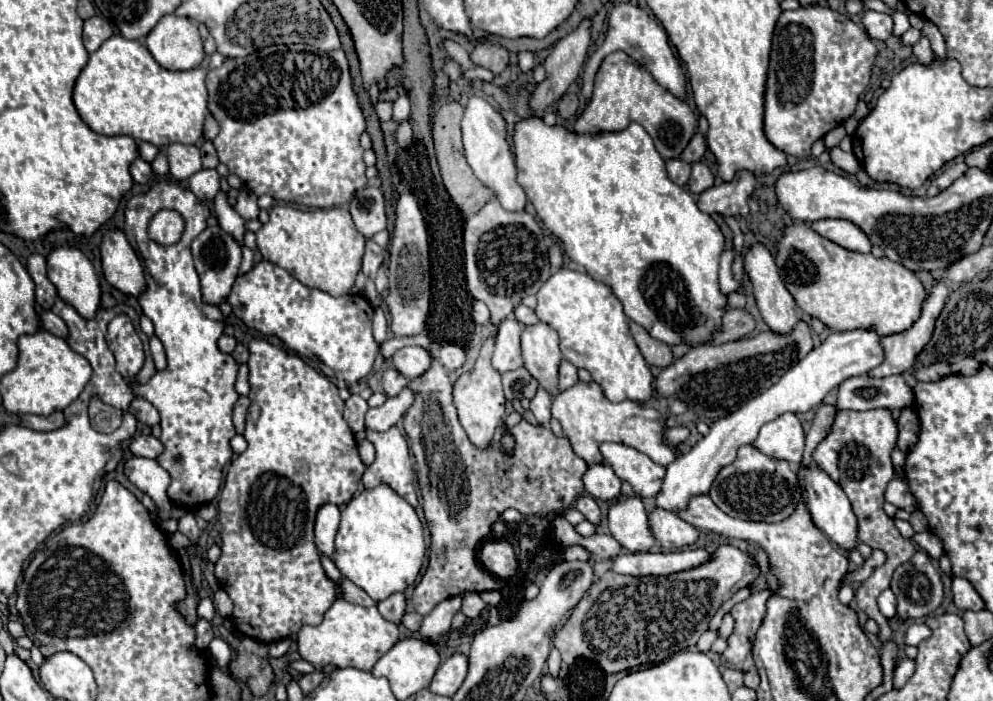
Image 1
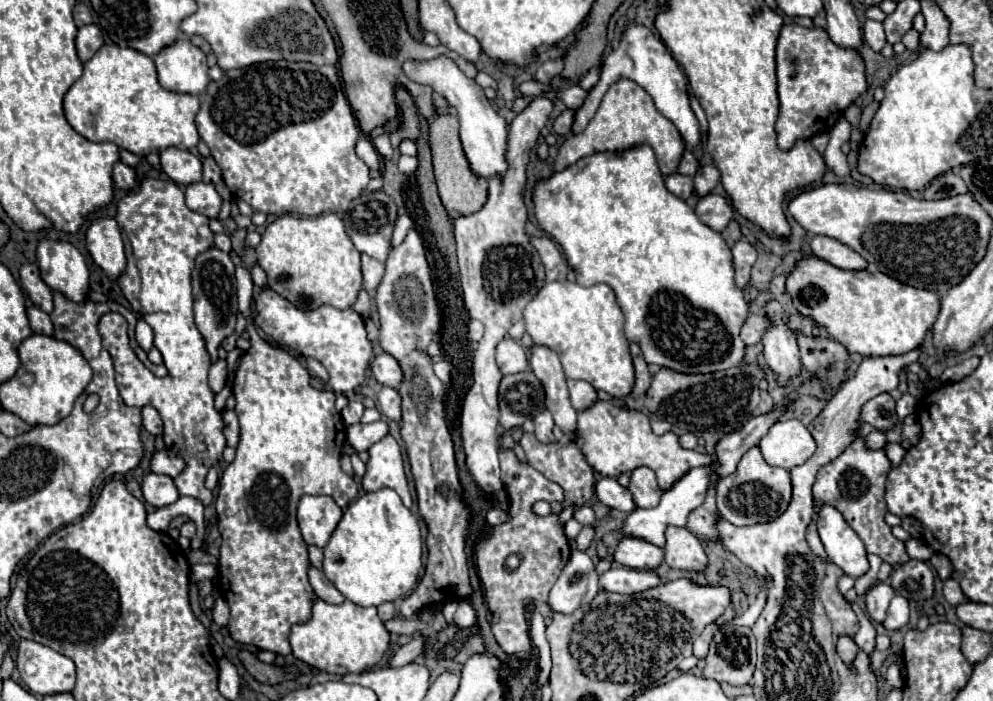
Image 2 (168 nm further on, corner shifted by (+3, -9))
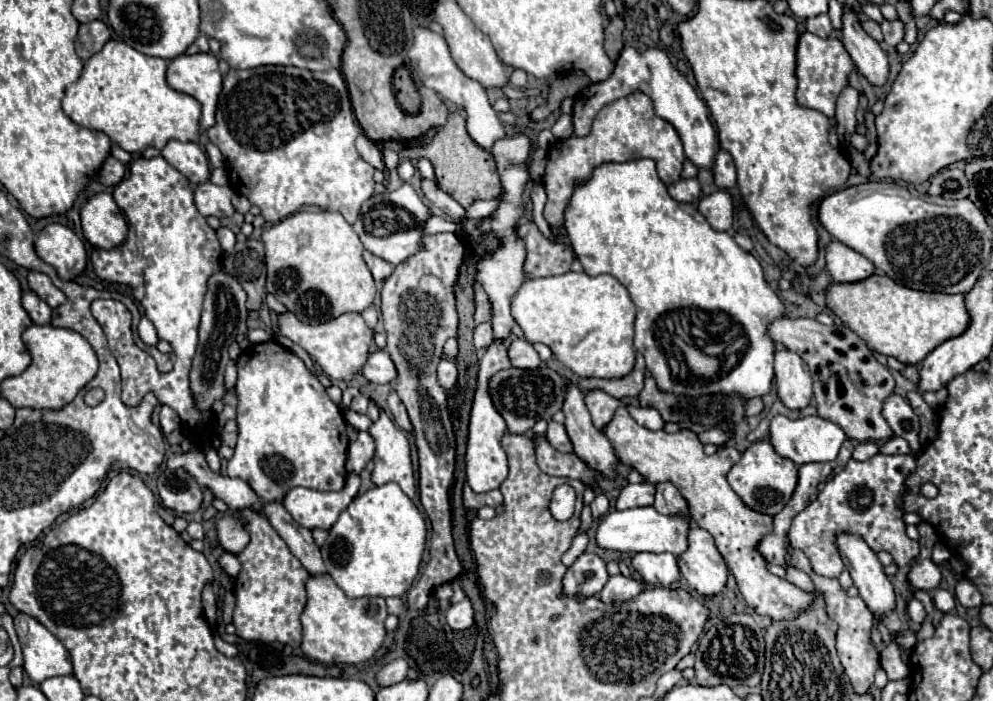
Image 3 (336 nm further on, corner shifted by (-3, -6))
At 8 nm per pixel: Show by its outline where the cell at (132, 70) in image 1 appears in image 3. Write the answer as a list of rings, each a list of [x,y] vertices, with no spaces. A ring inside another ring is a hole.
[[[110,39],[84,63],[80,79],[64,91],[62,109],[74,123],[106,133],[128,153],[142,153],[146,147],[162,149],[170,139],[198,141],[200,103],[166,83],[166,67],[164,59],[148,57],[124,41]]]

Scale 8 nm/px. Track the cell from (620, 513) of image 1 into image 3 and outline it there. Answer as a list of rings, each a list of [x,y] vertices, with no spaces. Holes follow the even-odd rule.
[[[636,553],[632,557],[632,567],[648,585],[670,587],[672,583],[680,581],[678,559],[672,553]]]

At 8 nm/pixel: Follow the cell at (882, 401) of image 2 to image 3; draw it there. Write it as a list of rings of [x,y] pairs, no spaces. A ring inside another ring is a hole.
[[[890,395],[890,399],[886,399],[884,409],[882,409],[884,419],[890,423],[890,427],[894,429],[896,437],[902,437],[910,443],[910,453],[914,457],[918,457],[922,445],[918,441],[918,433],[920,433],[920,419],[918,415],[912,411],[912,407],[906,403],[904,397],[900,395]]]

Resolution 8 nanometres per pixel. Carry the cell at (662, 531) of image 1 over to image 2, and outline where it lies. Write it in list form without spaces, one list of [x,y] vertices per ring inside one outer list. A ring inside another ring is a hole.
[[[678,526],[666,528],[664,560],[668,566],[680,570],[704,570],[708,564],[700,540],[688,528]]]

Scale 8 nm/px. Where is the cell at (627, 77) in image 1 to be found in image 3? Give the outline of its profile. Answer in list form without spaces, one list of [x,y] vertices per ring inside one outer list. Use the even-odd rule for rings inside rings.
[[[630,93],[618,101],[612,101],[610,105],[602,107],[600,113],[594,119],[592,131],[586,137],[570,137],[564,141],[556,141],[548,149],[548,165],[544,171],[544,189],[548,195],[546,207],[544,207],[544,219],[550,223],[552,229],[564,225],[564,209],[568,207],[568,201],[572,199],[572,193],[578,185],[582,185],[586,179],[592,177],[592,171],[602,163],[624,163],[632,159],[652,159],[656,163],[658,177],[664,185],[676,183],[680,179],[682,163],[684,163],[684,149],[682,141],[676,133],[676,129],[654,115],[652,101],[644,93]]]

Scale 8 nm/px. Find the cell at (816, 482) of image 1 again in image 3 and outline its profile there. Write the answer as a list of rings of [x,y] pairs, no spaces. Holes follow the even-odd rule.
[[[838,535],[838,549],[858,589],[858,595],[862,597],[874,619],[880,619],[894,611],[894,587],[886,577],[876,553],[870,551],[870,547],[866,547],[866,543],[856,535]]]

